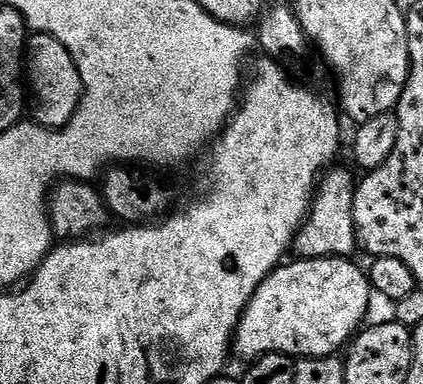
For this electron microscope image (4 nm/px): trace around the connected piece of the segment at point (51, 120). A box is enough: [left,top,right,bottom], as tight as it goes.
[26,32,84,129]

